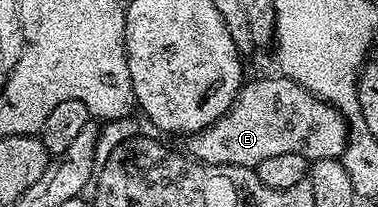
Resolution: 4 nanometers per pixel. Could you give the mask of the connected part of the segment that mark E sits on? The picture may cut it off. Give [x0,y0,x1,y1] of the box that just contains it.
[186,76,348,166]

